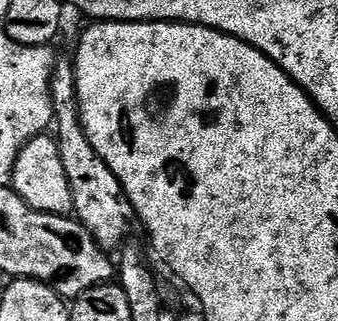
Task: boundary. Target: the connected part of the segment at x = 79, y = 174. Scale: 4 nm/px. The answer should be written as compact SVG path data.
M56 60L51 71L51 102L53 103L53 136L57 143L57 151L61 155L61 163L65 167L65 176L69 179L69 187L73 195L73 216L89 231L100 249L104 251L118 250L128 240L133 225L131 204L123 196L123 188L109 171L109 167L95 151L83 130L79 118L75 66L70 60Z

